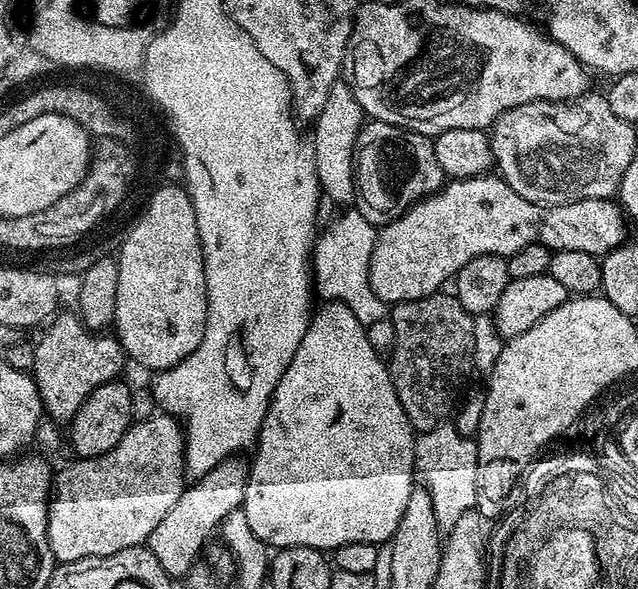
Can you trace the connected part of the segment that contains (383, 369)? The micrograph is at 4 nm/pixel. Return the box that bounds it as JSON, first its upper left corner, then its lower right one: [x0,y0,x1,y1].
[242,302,416,553]

